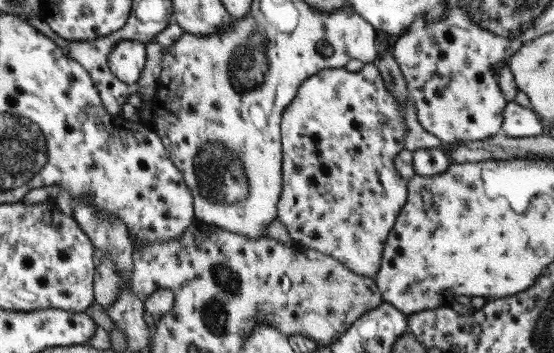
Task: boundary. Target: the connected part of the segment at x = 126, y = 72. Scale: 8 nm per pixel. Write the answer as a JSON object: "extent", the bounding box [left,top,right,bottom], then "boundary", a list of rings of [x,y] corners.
{"extent":[107,40,145,86],"boundary":[[[127,40],[119,41],[107,57],[107,67],[119,81],[135,86],[145,60],[145,44]]]}

